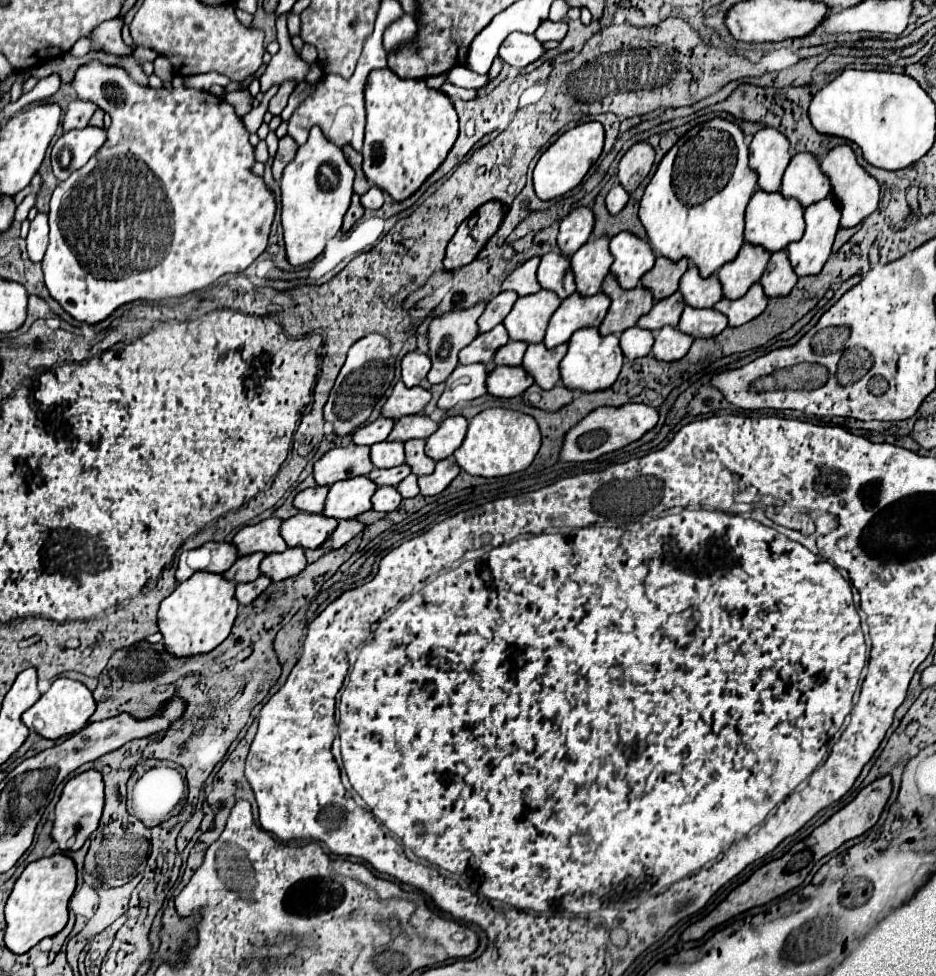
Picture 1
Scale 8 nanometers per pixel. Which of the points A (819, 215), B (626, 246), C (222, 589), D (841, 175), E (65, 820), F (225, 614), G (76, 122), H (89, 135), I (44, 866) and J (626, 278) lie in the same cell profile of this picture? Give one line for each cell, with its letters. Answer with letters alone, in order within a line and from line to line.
A
B J
C F
D
E
G
H
I

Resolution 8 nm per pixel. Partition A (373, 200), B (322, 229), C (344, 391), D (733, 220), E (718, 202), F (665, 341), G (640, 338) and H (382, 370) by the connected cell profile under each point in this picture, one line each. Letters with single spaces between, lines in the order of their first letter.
A
B
C H
D E
F
G

